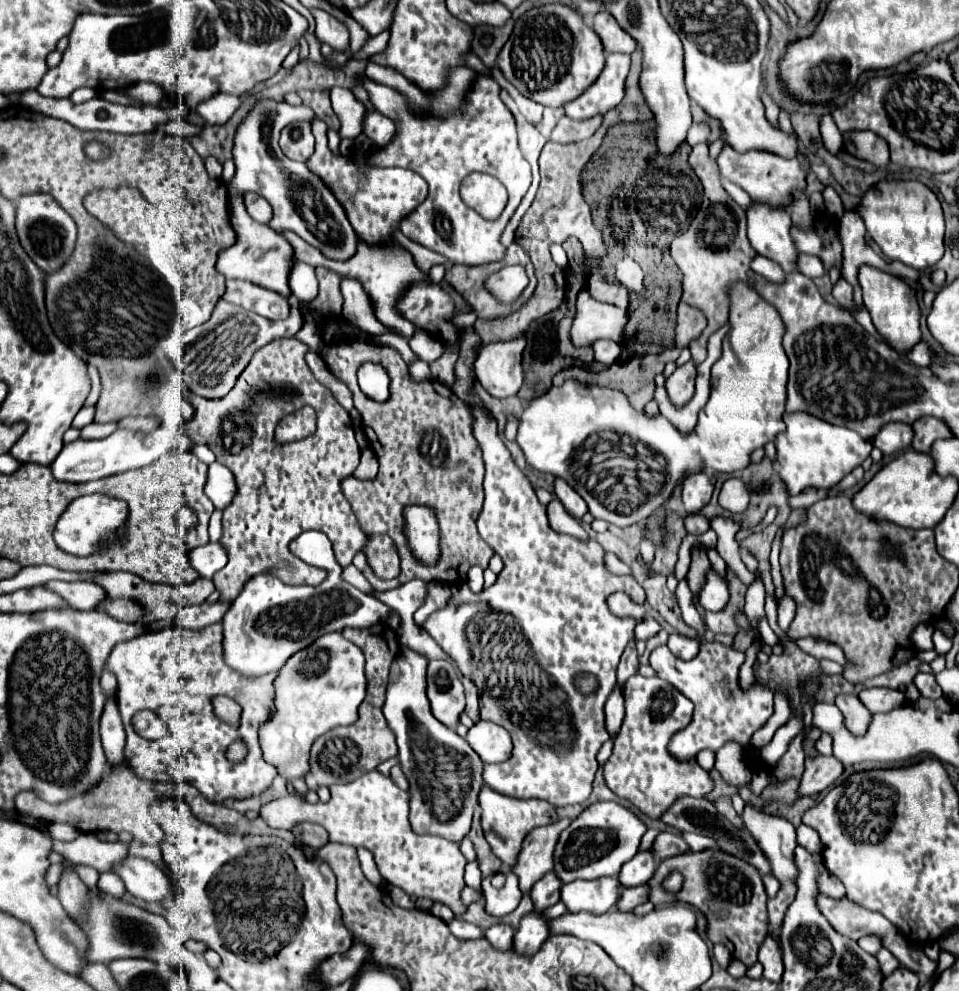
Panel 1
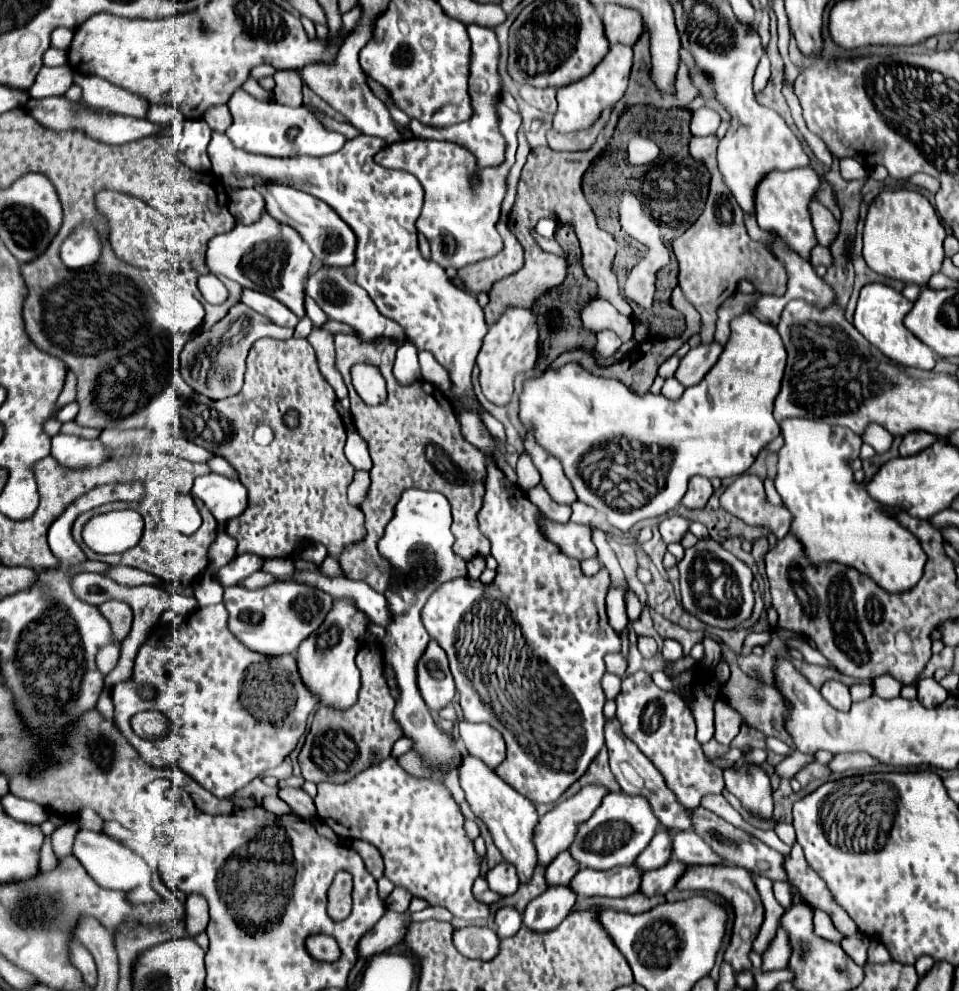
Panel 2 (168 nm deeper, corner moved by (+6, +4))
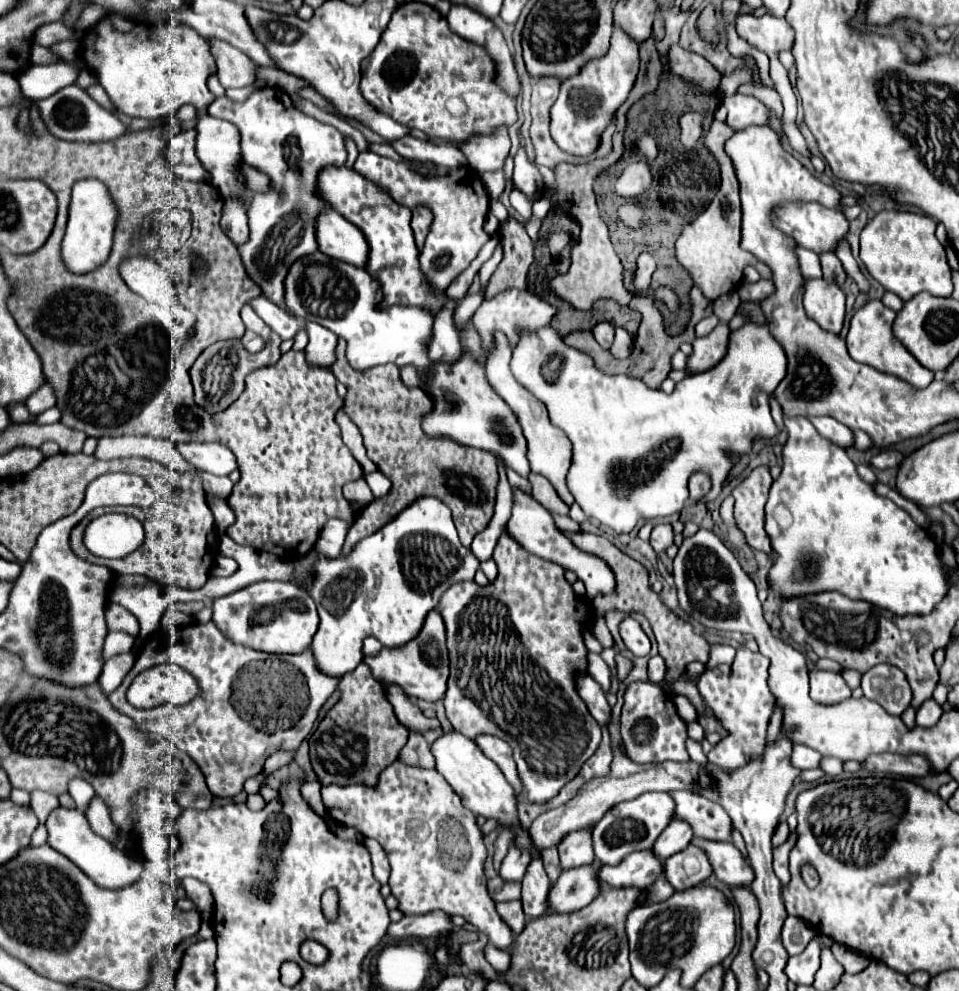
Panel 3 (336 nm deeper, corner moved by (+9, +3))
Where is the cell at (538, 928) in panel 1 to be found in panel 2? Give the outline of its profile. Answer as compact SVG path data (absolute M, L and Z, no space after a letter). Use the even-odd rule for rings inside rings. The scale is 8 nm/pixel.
M568 885L548 887L540 897L528 903L524 911L524 925L532 931L552 931L574 909L578 895Z

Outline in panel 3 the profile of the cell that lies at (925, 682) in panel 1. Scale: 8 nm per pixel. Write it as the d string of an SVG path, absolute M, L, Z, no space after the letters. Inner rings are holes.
M929 698L917 710L917 724L929 728L929 726L937 724L937 720L941 718L941 714L943 714L943 706L937 704L933 698Z

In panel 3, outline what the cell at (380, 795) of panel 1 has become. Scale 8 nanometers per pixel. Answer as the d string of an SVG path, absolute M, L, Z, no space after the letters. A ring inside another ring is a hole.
M393 762L379 774L375 786L329 784L321 788L321 796L329 816L337 824L357 828L365 838L375 838L383 846L391 864L391 894L399 900L399 910L403 914L417 916L433 910L459 914L483 932L493 946L501 950L511 948L513 932L499 918L495 902L487 894L487 878L483 874L487 850L479 826L475 824L475 816L463 808L461 800L439 772ZM447 814L453 814L453 822L461 822L461 826L473 822L473 854L465 854L457 866L449 866L449 862L441 858L439 830L441 822L447 820Z

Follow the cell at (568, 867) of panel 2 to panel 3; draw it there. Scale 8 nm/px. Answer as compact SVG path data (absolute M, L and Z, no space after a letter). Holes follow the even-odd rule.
M585 828L581 832L571 832L567 834L567 840L561 840L557 850L559 850L559 864L563 870L585 866L595 860L589 834L591 828Z

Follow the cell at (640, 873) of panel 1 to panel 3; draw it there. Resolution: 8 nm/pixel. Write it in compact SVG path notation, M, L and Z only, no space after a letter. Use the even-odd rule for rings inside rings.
M671 820L669 826L663 830L661 838L657 838L653 846L653 854L659 860L667 860L669 856L685 850L693 838L693 830L687 826L687 822Z

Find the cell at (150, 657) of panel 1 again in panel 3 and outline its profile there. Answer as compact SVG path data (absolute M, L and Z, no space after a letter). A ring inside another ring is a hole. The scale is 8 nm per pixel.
M215 622L207 624L187 624L181 626L177 634L169 634L165 630L157 630L151 634L139 652L133 668L129 674L123 678L121 686L109 694L109 702L125 716L129 716L137 730L147 732L147 734L157 734L169 742L173 742L179 750L187 752L191 760L199 766L203 772L209 790L213 796L235 796L243 790L243 782L251 776L259 776L263 770L265 760L269 754L279 750L297 750L301 740L309 734L313 722L317 720L319 708L325 704L325 700L333 694L337 688L337 678L329 678L321 674L313 662L313 656L309 650L301 654L267 654L267 652L257 652L253 648L247 648L243 644L231 642L217 626ZM155 664L177 664L185 672L189 672L199 686L199 694L183 706L171 706L171 704L161 704L149 710L135 708L127 702L125 692L131 686L131 680L141 674L147 668L153 668Z

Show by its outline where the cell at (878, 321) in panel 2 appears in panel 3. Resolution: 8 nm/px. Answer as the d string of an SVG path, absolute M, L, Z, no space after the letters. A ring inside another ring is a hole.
M867 300L851 318L851 326L847 334L847 350L851 358L857 362L875 366L885 374L899 376L915 388L925 388L929 386L929 382L933 382L933 372L921 366L917 358L913 358L913 354L909 354L909 350L905 350L905 346L901 346L901 342L893 336L895 316L897 312L887 308L881 300Z

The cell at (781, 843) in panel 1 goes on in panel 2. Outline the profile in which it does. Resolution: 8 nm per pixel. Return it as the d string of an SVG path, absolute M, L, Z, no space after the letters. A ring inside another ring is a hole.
M744 763L742 767L724 769L726 789L734 793L742 805L762 819L772 817L774 801L772 801L772 785L768 773L760 765Z

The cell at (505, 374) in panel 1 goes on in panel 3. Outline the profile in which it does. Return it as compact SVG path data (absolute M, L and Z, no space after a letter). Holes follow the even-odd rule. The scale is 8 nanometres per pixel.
M505 290L505 292L497 294L491 300L483 300L477 314L473 316L473 326L481 336L481 348L483 348L485 356L489 356L493 346L495 346L495 334L497 332L503 332L507 336L507 340L509 340L509 346L515 348L517 342L521 340L523 330L525 332L527 330L537 332L539 328L545 328L551 322L553 314L555 314L555 308L549 306L545 300L533 296L531 292L527 292L527 290ZM509 326L525 326L525 328L509 328Z

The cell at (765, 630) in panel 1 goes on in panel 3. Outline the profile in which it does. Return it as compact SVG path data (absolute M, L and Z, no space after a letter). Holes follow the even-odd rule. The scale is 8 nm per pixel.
M841 668L841 672L839 672L841 676L843 676L843 680L847 682L847 686L853 690L853 688L857 688L859 686L859 682L861 682L861 674L857 672L857 670L849 670L849 668Z

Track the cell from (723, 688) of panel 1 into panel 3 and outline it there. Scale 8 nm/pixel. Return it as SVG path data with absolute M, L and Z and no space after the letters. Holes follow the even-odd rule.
M627 616L627 618L621 622L619 632L621 632L621 638L623 638L625 646L627 646L637 658L649 654L651 642L649 642L647 634L641 630L641 626L639 626L637 620L633 620L631 616Z

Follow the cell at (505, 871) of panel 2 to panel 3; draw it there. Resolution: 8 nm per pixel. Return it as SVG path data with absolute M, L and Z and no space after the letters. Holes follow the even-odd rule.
M509 848L509 854L505 856L503 864L501 864L501 870L499 870L499 876L505 880L505 882L519 882L525 874L525 868L529 866L531 862L531 856L519 848Z

